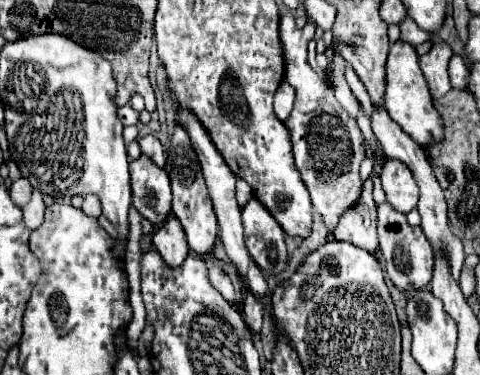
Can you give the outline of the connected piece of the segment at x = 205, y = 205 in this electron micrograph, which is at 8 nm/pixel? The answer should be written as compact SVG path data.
M181 126L175 128L173 138L171 138L171 148L167 152L167 160L165 160L165 172L171 178L171 190L173 190L173 214L177 216L177 220L181 222L185 234L187 234L187 242L189 248L203 256L207 252L213 250L213 244L219 236L219 226L217 226L217 218L215 218L215 210L211 204L211 198L207 194L205 188L205 180L201 174L201 166L197 160L197 154L185 134L185 130Z

